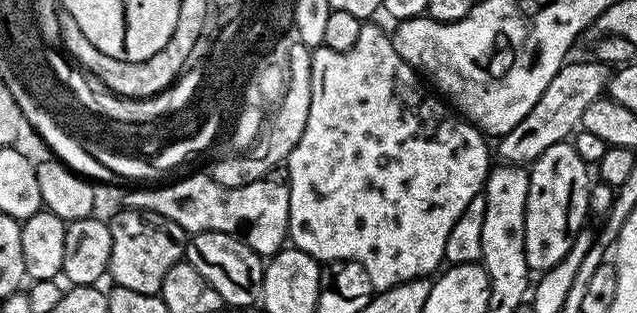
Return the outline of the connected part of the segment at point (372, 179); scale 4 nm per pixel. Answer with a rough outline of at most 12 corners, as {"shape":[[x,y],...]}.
{"shape":[[364,22],[311,53],[290,242],[434,276],[493,151]]}

